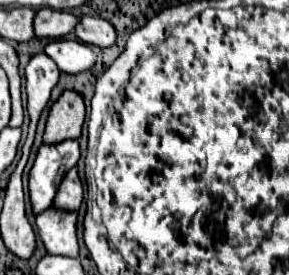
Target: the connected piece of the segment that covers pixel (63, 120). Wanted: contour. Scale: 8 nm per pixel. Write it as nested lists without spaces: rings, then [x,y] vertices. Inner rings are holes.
[[[64,91],[60,99],[50,107],[46,121],[44,143],[60,143],[64,139],[78,139],[84,125],[84,101],[76,91]]]

